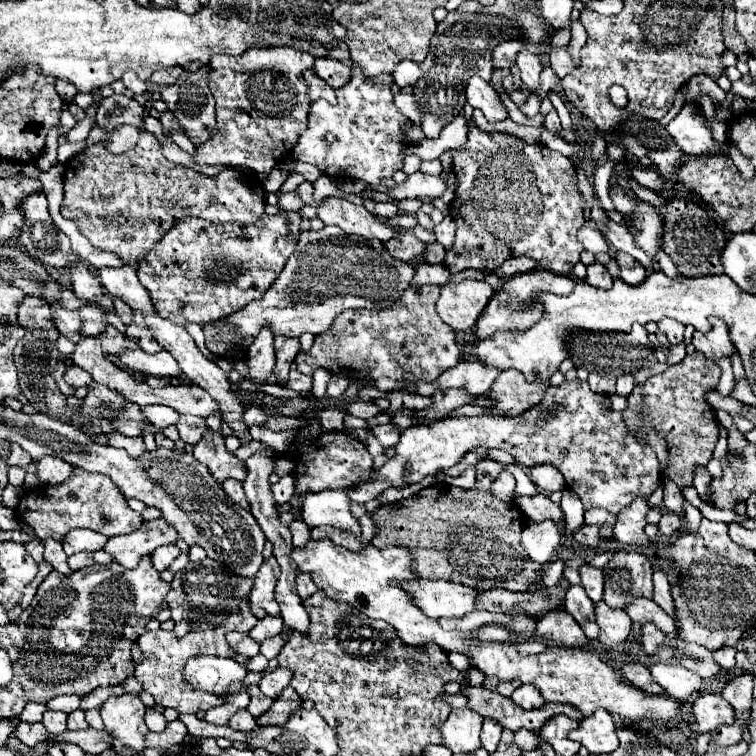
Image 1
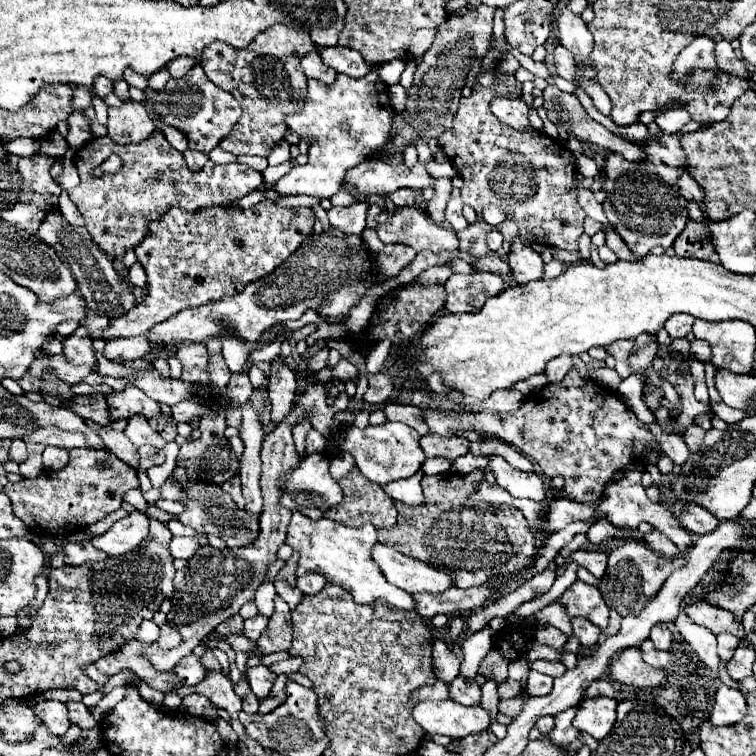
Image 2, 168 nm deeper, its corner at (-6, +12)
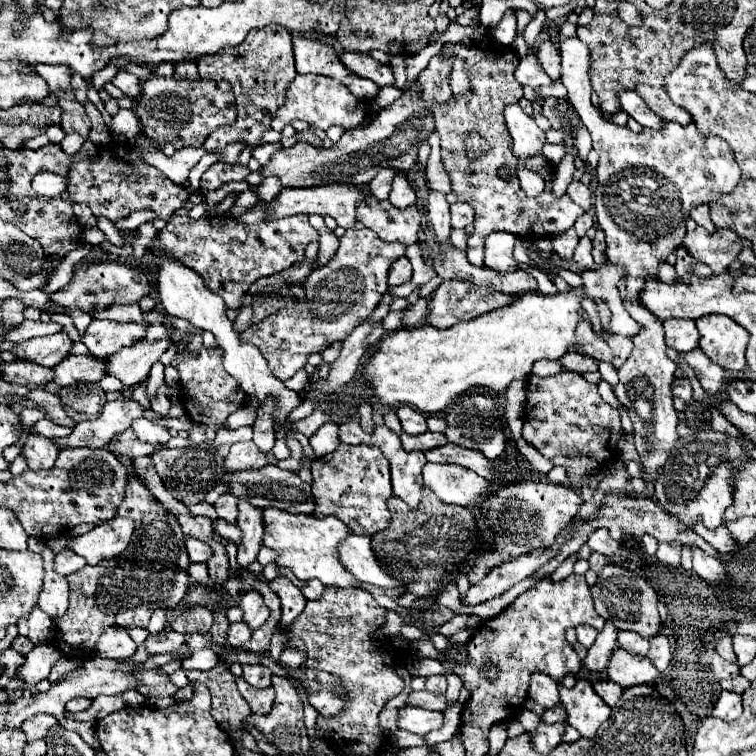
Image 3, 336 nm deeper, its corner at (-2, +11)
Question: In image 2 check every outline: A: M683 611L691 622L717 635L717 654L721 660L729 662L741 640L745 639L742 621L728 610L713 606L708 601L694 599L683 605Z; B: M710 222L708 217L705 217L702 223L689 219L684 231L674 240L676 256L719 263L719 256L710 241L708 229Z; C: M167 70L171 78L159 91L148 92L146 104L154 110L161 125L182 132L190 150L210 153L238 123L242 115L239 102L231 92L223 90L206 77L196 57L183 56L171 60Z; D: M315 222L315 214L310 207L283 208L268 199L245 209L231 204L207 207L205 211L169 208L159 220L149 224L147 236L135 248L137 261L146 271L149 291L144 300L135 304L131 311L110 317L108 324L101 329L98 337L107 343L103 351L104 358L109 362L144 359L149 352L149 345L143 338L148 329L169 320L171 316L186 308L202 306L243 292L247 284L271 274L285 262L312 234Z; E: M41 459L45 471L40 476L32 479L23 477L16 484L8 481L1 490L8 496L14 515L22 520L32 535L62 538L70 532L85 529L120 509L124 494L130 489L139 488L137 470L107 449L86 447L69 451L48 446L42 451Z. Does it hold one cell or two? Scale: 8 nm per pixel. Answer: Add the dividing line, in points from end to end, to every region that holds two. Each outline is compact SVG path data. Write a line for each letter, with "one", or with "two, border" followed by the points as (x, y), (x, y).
A: two, border (717, 635), (729, 632), (740, 641)
B: one
C: two, border (198, 62), (185, 75), (171, 78)
D: two, border (142, 337), (132, 336), (111, 339), (107, 343)
E: two, border (69, 451), (67, 462), (60, 469), (45, 471)

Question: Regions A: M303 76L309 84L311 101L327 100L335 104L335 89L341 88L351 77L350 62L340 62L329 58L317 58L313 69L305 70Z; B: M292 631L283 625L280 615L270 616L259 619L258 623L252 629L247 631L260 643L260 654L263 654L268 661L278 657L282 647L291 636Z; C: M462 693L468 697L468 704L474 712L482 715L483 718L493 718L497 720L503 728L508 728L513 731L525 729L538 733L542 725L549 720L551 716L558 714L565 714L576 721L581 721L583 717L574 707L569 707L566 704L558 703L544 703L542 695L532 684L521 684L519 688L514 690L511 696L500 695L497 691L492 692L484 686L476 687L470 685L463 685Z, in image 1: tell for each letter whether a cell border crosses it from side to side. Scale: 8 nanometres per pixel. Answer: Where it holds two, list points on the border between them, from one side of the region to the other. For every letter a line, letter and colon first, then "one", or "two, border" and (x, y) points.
A: two, border (313, 68), (323, 79), (334, 89)
B: two, border (284, 626), (279, 633), (264, 639), (260, 643)
C: two, border (508, 697), (525, 709), (533, 709), (545, 704)

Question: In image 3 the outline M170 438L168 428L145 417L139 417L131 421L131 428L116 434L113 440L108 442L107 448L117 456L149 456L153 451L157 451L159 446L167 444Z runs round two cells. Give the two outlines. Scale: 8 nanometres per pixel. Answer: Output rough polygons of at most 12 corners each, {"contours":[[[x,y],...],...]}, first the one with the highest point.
{"contours":[[[145,417],[131,428],[144,443],[163,446],[171,438],[168,428]],[[132,428],[116,434],[107,446],[117,456],[149,456],[159,445],[137,439]]]}

